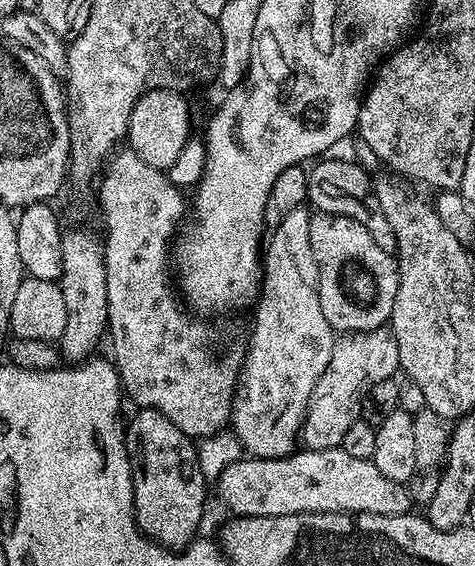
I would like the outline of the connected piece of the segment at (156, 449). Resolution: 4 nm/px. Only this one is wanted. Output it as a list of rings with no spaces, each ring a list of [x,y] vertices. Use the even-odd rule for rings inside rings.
[[[144,408],[136,411],[133,419],[125,426],[125,444],[133,463],[133,515],[137,517],[137,527],[145,537],[166,548],[184,548],[198,537],[201,517],[205,514],[205,486],[207,479],[199,468],[197,446],[167,416],[158,410]]]

